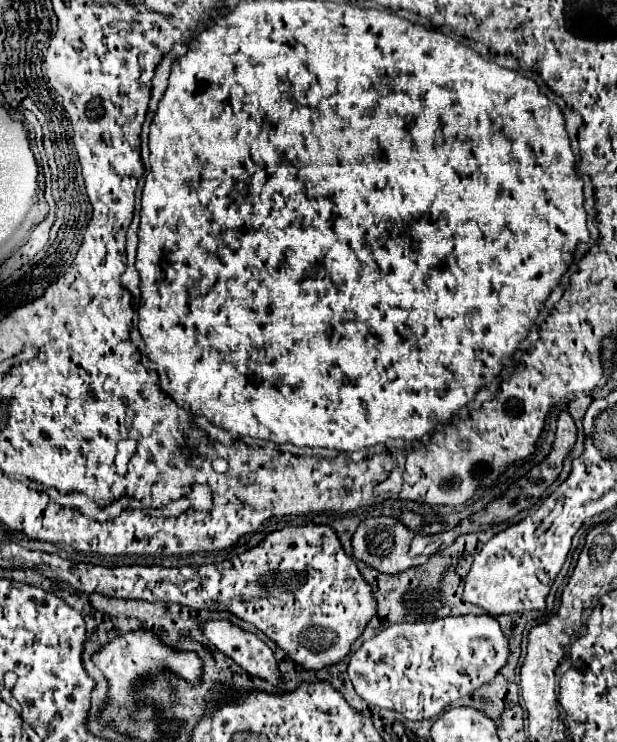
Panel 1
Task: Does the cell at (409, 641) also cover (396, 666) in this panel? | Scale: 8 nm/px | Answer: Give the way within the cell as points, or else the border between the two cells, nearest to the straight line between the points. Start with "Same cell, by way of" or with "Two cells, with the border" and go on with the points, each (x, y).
Same cell, by way of (405, 654)

